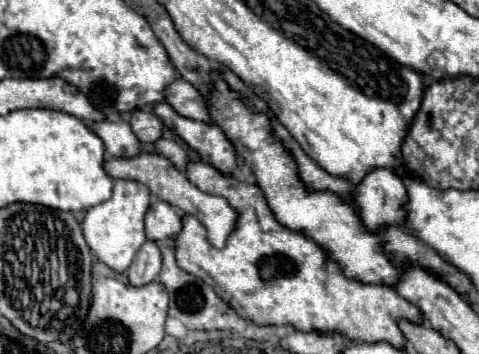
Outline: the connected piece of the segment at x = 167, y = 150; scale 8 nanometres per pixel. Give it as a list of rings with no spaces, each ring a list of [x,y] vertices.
[[[161,138],[161,140],[155,142],[155,148],[157,148],[159,154],[163,154],[165,158],[169,158],[169,160],[175,164],[175,168],[179,168],[181,172],[187,170],[189,156],[187,156],[187,152],[185,152],[175,140],[165,140],[165,138]]]

